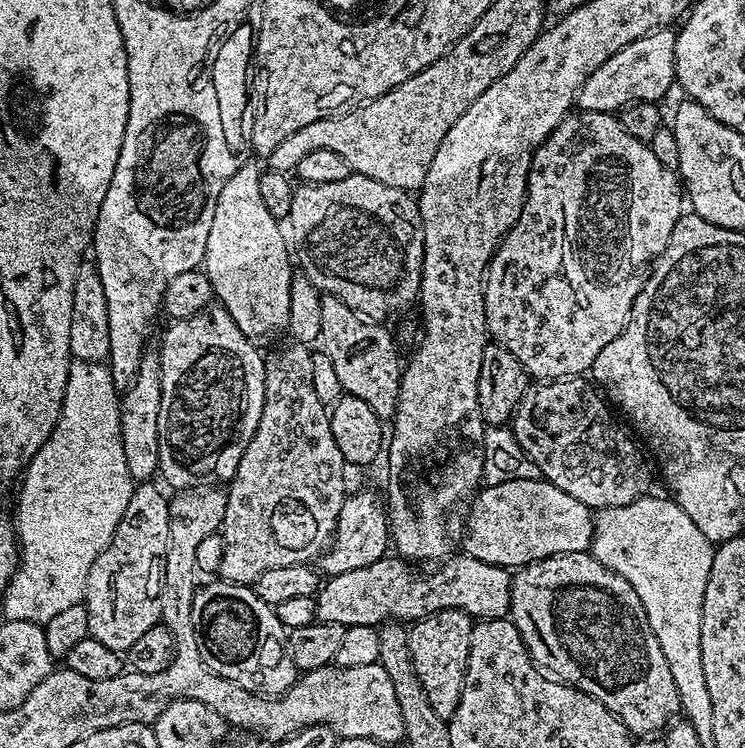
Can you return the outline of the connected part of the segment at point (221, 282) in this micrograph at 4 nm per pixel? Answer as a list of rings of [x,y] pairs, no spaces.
[[[245,161],[219,191],[202,268],[210,278],[213,295],[221,307],[234,318],[235,324],[246,334],[248,340],[261,342],[260,340],[268,340],[280,334],[282,336],[287,331],[290,318],[290,286],[294,268],[283,227],[263,205],[262,194],[259,192],[262,170],[253,162]]]

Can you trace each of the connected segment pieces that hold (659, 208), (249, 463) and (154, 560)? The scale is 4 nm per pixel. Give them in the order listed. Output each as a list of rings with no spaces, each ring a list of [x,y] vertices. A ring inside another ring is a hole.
[[[576,110],[565,116],[564,121],[562,121],[542,142],[542,146],[538,146],[538,150],[534,154],[532,165],[528,171],[528,193],[524,199],[522,214],[518,218],[518,222],[514,222],[514,226],[511,230],[504,235],[504,239],[500,241],[500,245],[496,248],[496,253],[492,256],[492,261],[488,263],[488,270],[484,278],[484,309],[486,310],[486,326],[488,327],[489,337],[506,350],[510,350],[510,354],[514,354],[514,358],[518,358],[518,362],[522,362],[522,366],[528,371],[529,377],[531,377],[533,381],[547,382],[550,380],[562,380],[587,373],[589,369],[591,369],[594,358],[598,358],[598,354],[602,354],[603,348],[605,346],[610,346],[610,342],[614,342],[614,338],[618,338],[622,335],[624,327],[628,325],[632,307],[638,298],[638,294],[644,289],[644,283],[648,281],[648,274],[652,270],[652,265],[660,259],[660,255],[666,250],[666,246],[670,242],[670,234],[674,230],[674,226],[682,214],[680,200],[682,204],[682,184],[678,179],[677,173],[671,168],[662,166],[662,162],[658,162],[658,158],[654,158],[651,147],[649,147],[645,141],[634,138],[634,134],[629,134],[629,132],[626,131],[626,126],[622,126],[620,119],[613,115],[613,113],[582,112]]]
[[[295,342],[288,346],[278,348],[267,353],[264,359],[264,402],[262,418],[258,422],[258,430],[254,430],[254,438],[250,438],[250,446],[246,446],[246,454],[242,454],[242,462],[234,474],[234,478],[227,485],[225,498],[225,516],[219,528],[219,535],[224,545],[222,546],[222,562],[220,563],[219,579],[227,580],[229,584],[255,585],[256,580],[266,574],[266,570],[274,570],[274,566],[294,566],[307,564],[323,556],[331,546],[336,535],[336,523],[344,505],[346,489],[344,489],[344,471],[346,465],[342,458],[342,450],[338,450],[338,442],[334,442],[334,434],[330,430],[328,421],[329,409],[323,404],[318,394],[314,391],[313,353],[304,344]]]
[[[140,482],[133,487],[130,506],[126,506],[126,514],[122,514],[122,522],[118,522],[118,530],[114,530],[114,538],[110,542],[110,546],[106,546],[106,550],[102,550],[102,554],[98,554],[94,566],[90,566],[90,578],[86,582],[86,590],[82,601],[84,607],[88,609],[88,631],[90,635],[98,642],[102,642],[102,646],[110,646],[110,650],[121,654],[127,653],[128,648],[134,646],[135,640],[142,634],[146,634],[146,630],[150,630],[155,624],[160,623],[160,579],[164,577],[164,559],[168,549],[169,497],[167,495],[163,496],[154,485],[155,483],[152,482]]]

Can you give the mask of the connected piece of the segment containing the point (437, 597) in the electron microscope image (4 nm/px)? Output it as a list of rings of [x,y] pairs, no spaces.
[[[467,554],[447,557],[439,566],[433,567],[436,569],[429,576],[423,576],[412,568],[415,567],[403,558],[385,558],[370,562],[370,566],[362,566],[362,570],[327,577],[315,595],[317,621],[321,624],[340,624],[346,629],[350,626],[380,626],[385,622],[415,622],[423,620],[427,613],[442,610],[462,610],[476,620],[503,620],[509,615],[513,573],[507,568],[487,564]]]

